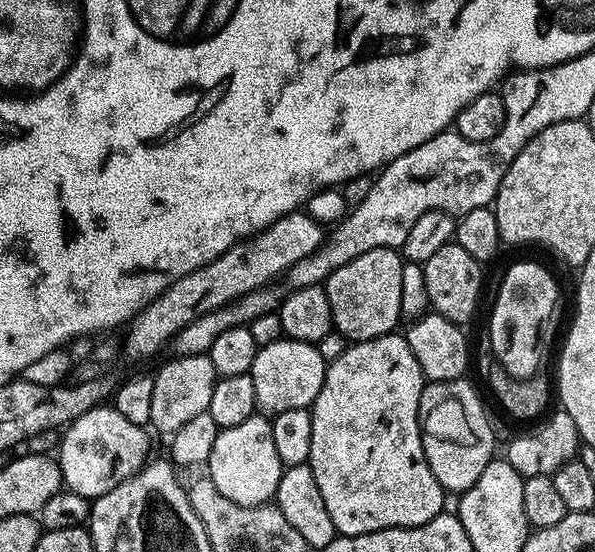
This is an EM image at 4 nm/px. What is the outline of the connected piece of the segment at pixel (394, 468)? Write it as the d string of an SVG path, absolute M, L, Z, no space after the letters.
M397 332L384 334L375 340L346 345L343 356L339 356L339 360L326 365L323 388L311 407L313 416L311 420L311 452L307 464L315 472L315 484L319 484L319 492L323 495L323 504L327 504L327 512L335 524L338 535L370 534L376 530L390 530L396 526L422 526L437 514L442 513L444 506L441 505L444 504L447 494L441 489L439 480L435 480L435 472L431 472L431 468L427 464L427 456L423 452L421 443L419 400L421 399L421 390L425 385L427 385L427 379L419 368L419 360L415 360L415 352L411 352L407 340Z

